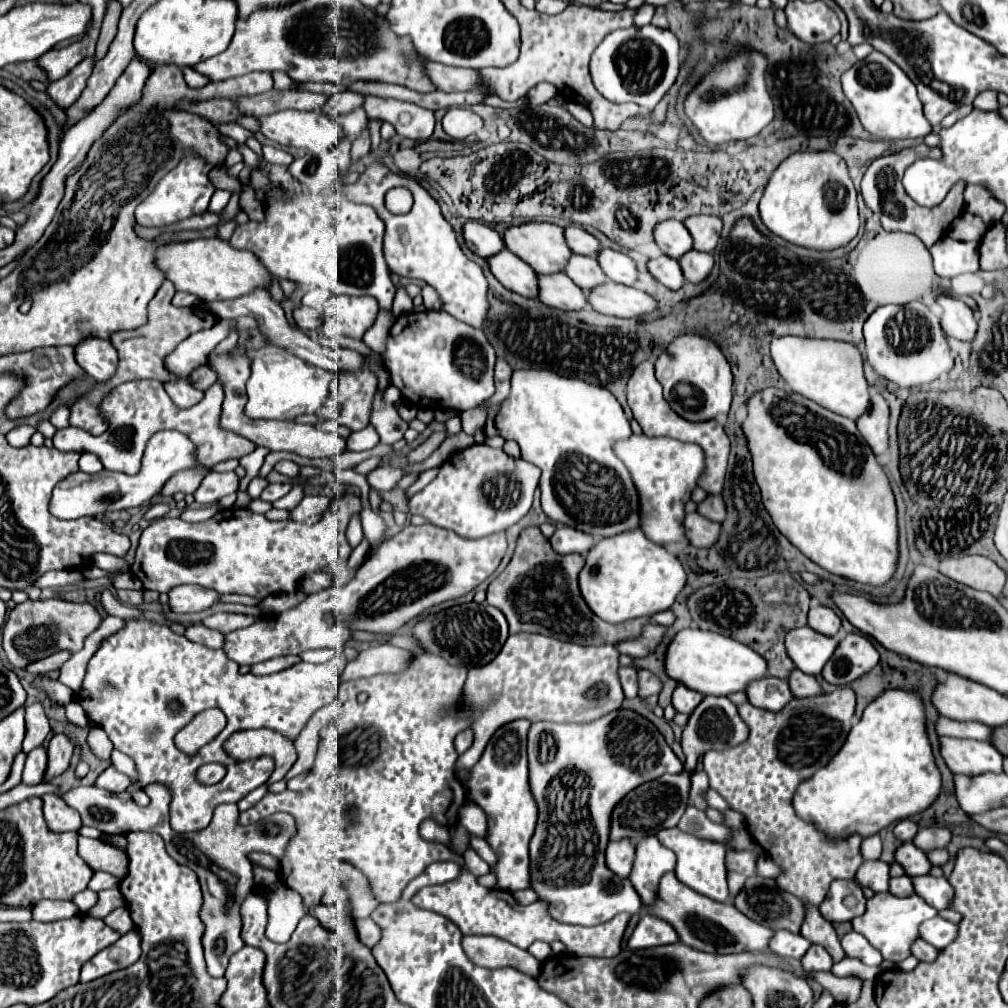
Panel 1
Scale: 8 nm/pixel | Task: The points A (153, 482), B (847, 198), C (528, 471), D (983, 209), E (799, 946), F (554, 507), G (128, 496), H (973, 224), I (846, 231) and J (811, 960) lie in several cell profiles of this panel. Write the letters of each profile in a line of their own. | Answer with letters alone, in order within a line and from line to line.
A G
B I
C
D
E
F
H
J

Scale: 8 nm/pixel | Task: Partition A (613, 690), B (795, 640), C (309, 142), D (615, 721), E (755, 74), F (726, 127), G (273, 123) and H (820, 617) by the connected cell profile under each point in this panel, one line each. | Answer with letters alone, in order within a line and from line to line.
A
B
C G
D
E F
H

